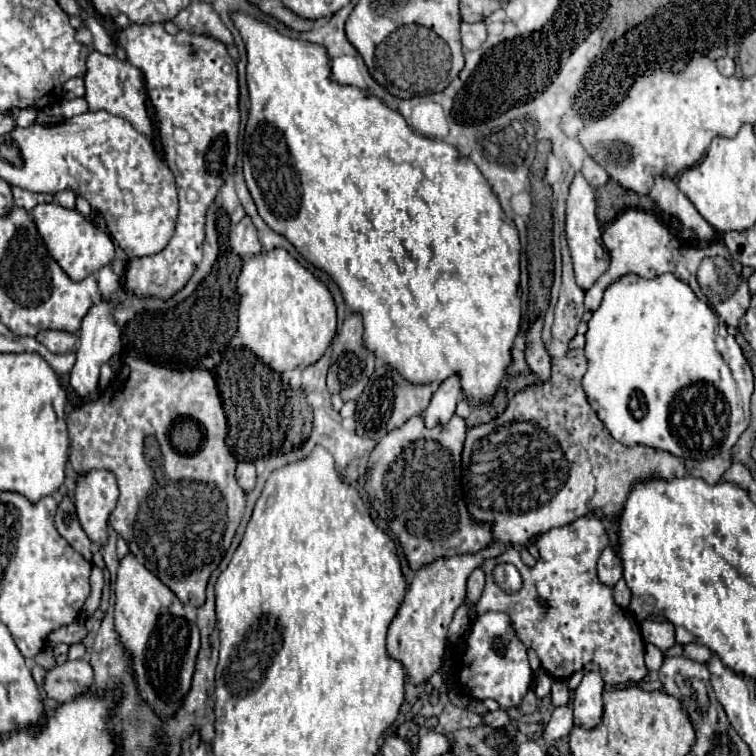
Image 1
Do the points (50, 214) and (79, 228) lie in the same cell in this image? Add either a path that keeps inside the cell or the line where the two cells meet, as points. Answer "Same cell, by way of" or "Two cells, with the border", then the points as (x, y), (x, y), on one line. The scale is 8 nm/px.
Same cell, by way of (71, 222)

